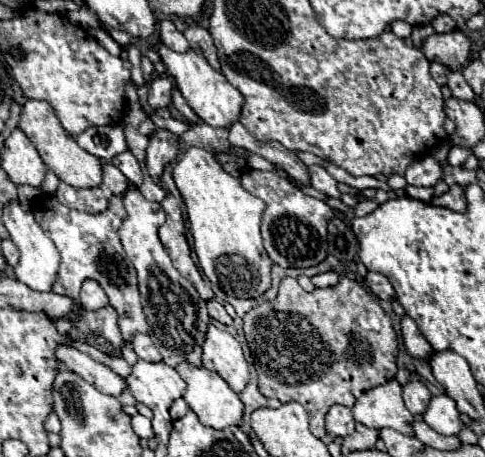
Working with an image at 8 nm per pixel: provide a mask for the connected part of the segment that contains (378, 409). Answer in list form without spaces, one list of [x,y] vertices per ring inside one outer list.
[[[397,379],[363,393],[351,411],[355,421],[371,429],[391,427],[403,435],[415,435],[411,429],[411,421],[415,421],[415,417],[407,411],[401,399],[401,385]]]

